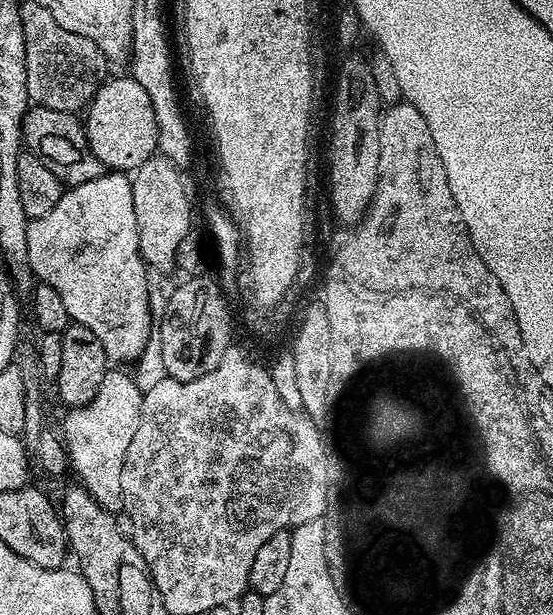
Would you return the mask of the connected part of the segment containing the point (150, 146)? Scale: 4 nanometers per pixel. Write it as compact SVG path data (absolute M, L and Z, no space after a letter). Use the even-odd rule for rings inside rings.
M129 75L107 79L99 86L85 109L84 123L92 154L96 154L108 170L129 173L158 152L158 123L152 98L148 98L148 90Z

